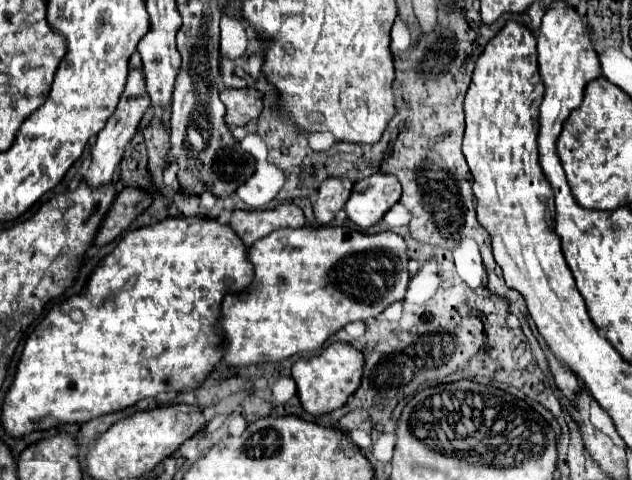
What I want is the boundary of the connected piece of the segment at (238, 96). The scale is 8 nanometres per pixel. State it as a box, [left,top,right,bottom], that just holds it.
[220,87,262,127]

